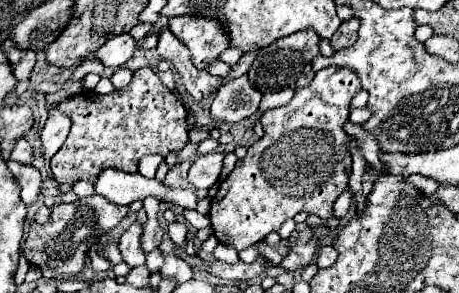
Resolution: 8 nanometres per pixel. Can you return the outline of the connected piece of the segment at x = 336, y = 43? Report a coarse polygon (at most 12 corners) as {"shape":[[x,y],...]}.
{"shape":[[359,19],[341,23],[329,39],[335,51],[351,47],[357,39]]}

